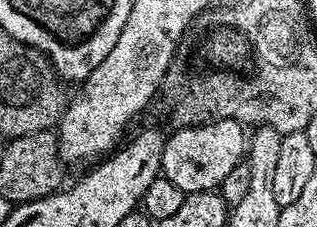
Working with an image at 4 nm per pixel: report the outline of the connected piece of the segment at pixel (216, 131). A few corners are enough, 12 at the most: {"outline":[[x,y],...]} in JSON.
{"outline":[[237,120],[178,128],[161,171],[186,194],[214,191],[247,152]]}

